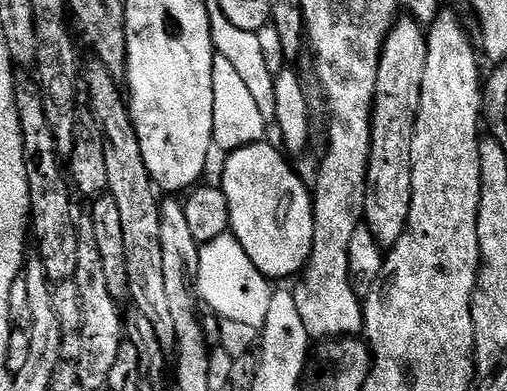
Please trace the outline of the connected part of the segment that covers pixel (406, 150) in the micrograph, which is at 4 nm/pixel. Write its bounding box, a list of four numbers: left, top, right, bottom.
[364,16,427,248]

